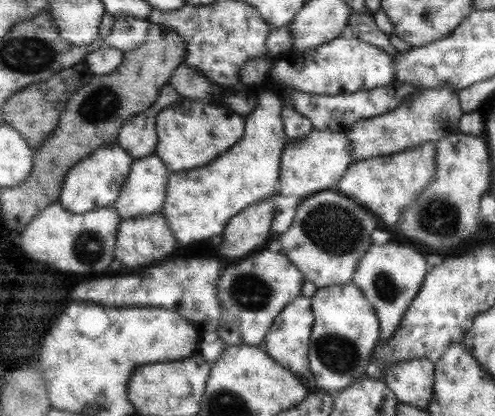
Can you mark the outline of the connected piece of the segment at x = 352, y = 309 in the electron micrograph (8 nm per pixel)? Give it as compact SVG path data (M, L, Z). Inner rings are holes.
M354 284L317 288L310 298L314 326L309 337L309 365L315 384L331 395L366 377L376 344L381 340L380 321L374 307Z

